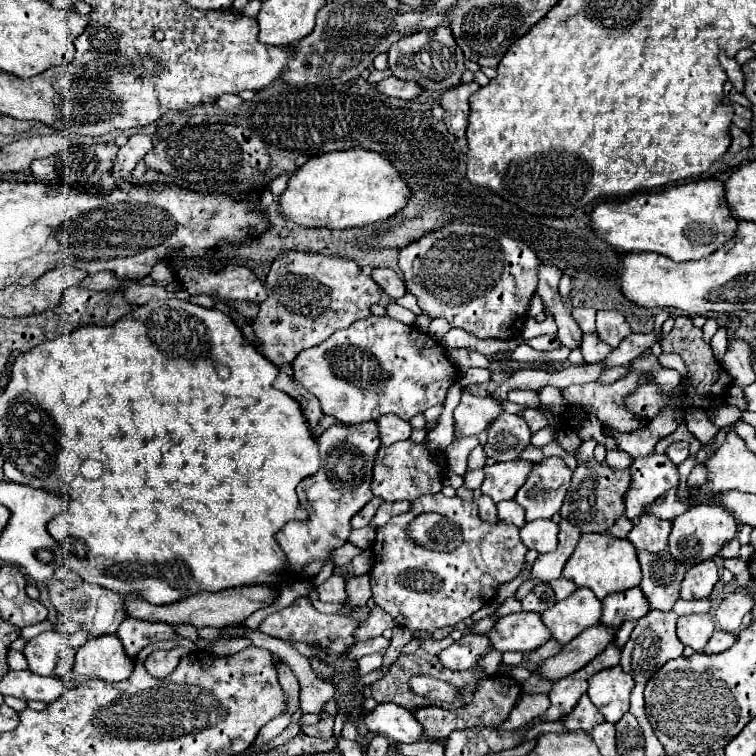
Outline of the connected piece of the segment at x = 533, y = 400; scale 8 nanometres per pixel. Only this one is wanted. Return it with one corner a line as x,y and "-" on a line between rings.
516,389
509,392
509,402
529,406
529,408
537,408
539,406
539,394
533,390

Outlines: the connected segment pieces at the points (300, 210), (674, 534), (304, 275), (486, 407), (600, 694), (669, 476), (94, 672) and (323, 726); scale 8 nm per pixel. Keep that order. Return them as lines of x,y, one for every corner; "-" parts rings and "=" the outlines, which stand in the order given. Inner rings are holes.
349,148
327,152
307,160
291,178
279,198
287,218
303,226
317,228
363,228
395,216
411,198
411,188
397,168
379,152
365,148
=
695,504
685,514
677,516
673,520
673,530
669,536
669,552
677,562
681,562
685,566
693,566
693,564
699,564
703,560
717,556
721,552
721,548
735,538
735,532
737,532
737,522
735,522
733,514
727,512
723,506
=
287,252
271,264
265,288
269,296
259,306
259,314
251,320
251,326
259,340
259,352
277,366
293,362
301,350
321,344
333,332
369,318
371,306
381,300
377,284
371,276
361,274
353,260
323,254
=
463,392
461,404
455,408
455,438
477,436
503,412
505,408
495,400
=
613,666
589,678
587,694
605,720
615,724
629,710
629,694
633,686
635,682
631,674
623,672
621,666
=
649,454
636,458
631,464
631,488
625,494
625,516
639,520
647,506
653,504
663,492
679,484
677,466
665,454
=
115,634
89,638
77,650
77,660
75,660
77,674
87,674
91,678
99,678
107,682
121,682
129,678
133,666
135,666
133,658
125,654
123,644
=
333,716
317,722
315,726
301,726
301,732
303,734
309,734
309,736
319,736
319,738
327,738
333,734

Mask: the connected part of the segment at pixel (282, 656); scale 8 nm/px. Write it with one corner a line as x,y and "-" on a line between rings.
247,630
247,638
253,642
253,646
261,646
271,654
277,654
279,660
293,670
295,678
301,684
301,710
305,714
321,714
323,704
335,696
335,686
331,682
319,680
311,668
311,662
301,656
291,644
273,636
263,636
258,630

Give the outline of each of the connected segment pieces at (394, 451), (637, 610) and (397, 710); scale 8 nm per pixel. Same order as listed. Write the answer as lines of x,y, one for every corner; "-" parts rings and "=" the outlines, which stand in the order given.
411,440
391,444
391,446
381,446
379,456
375,458
375,472
373,472
373,484
371,490
375,496
397,502
397,500
417,500
419,496
425,494
437,494
441,492
441,474
443,474
443,458
433,456
429,450
423,448
423,444
415,444
=
635,586
635,588
627,590
627,592
611,594
611,596
607,596
607,600
603,600
601,624
621,626
627,620
637,622
649,610
651,610
651,606
649,606
645,594
639,590
639,586
=
379,704
369,716
365,716
369,732
379,732
393,742
419,742
423,738
423,726
415,720
411,710
397,704

